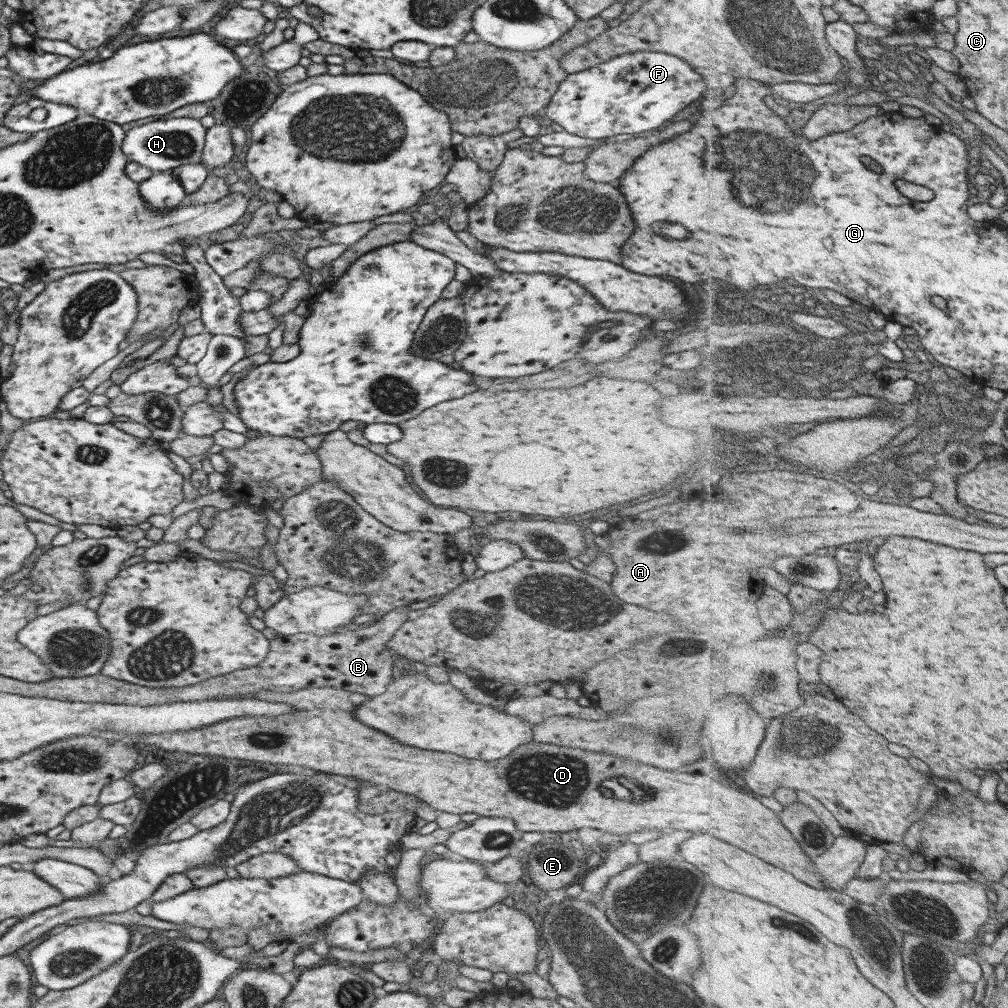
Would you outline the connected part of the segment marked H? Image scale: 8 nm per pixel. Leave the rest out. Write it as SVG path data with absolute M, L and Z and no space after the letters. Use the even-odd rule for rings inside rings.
M161 117L127 131L120 150L127 161L143 166L154 173L166 173L185 164L200 163L205 134L206 129L197 119Z

